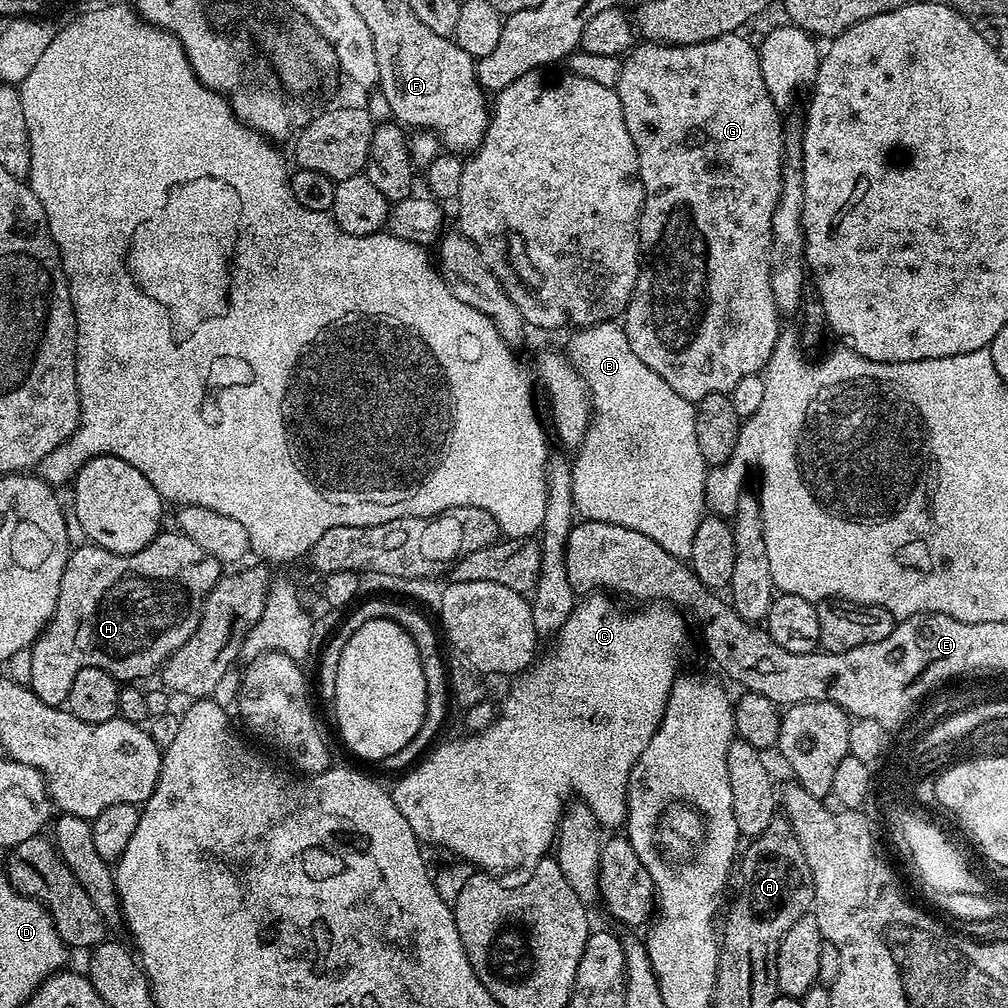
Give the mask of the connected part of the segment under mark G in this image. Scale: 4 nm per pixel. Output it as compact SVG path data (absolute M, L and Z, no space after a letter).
M727 32L725 36L710 38L710 42L702 42L701 44L637 43L635 47L623 57L620 66L620 77L615 87L618 98L622 102L622 118L626 118L626 130L630 130L630 138L634 138L634 146L638 150L640 177L642 178L642 186L644 187L644 207L640 209L640 227L638 229L640 233L640 273L636 279L636 285L632 291L630 302L622 313L622 327L626 338L630 342L630 350L634 350L634 354L638 354L638 358L642 358L642 362L646 362L646 366L650 366L650 370L654 370L654 374L658 374L665 382L670 382L670 390L674 390L675 393L680 394L682 398L693 402L698 402L710 394L730 394L734 390L734 386L738 386L738 382L741 378L763 373L764 369L768 367L768 360L772 356L776 339L780 337L782 331L782 325L780 325L782 316L781 313L776 311L774 294L770 290L768 249L772 246L772 215L780 201L780 173L784 171L784 165L786 163L784 128L780 125L781 109L778 107L776 101L773 100L770 90L766 90L766 82L762 78L762 66L760 65L760 53L757 45L755 43L751 44L746 37L740 35L744 34Z

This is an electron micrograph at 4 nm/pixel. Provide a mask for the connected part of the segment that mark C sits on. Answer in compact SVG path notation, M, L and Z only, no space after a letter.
M608 594L585 595L577 603L570 618L566 618L566 622L559 632L555 633L554 639L551 641L551 643L553 642L552 649L545 656L543 653L535 661L534 666L527 669L515 681L517 684L505 694L500 708L498 704L498 715L488 727L479 729L475 734L468 734L472 736L464 736L461 740L448 740L445 744L437 743L411 771L397 779L401 780L396 785L391 785L390 791L398 810L402 810L402 818L406 818L406 822L410 822L410 830L414 830L414 834L425 845L437 844L440 848L449 848L456 855L453 857L489 874L501 874L500 872L508 872L511 868L520 868L523 864L535 865L549 855L556 838L556 827L560 824L560 815L564 812L566 801L569 799L567 796L571 792L577 792L580 795L577 797L587 804L591 812L596 815L596 823L605 829L616 828L619 824L621 827L627 821L630 770L634 770L642 750L646 750L646 746L650 746L650 738L654 738L664 717L666 702L670 698L670 690L681 671L681 669L679 670L680 655L683 654L684 647L688 644L689 621L683 611L663 602L649 603L645 607L648 608L645 612L623 612L615 602L617 603Z

